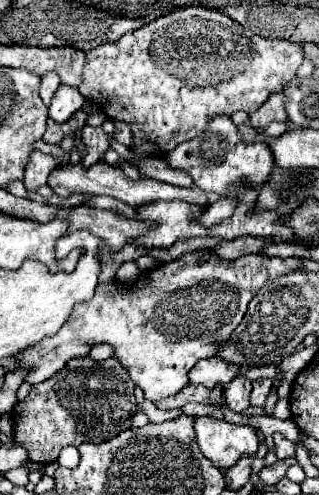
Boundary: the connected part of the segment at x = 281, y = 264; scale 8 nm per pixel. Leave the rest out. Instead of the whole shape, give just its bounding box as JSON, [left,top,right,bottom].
[17,253,301,401]

